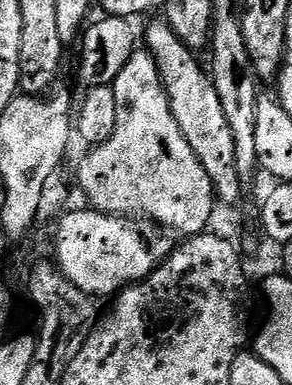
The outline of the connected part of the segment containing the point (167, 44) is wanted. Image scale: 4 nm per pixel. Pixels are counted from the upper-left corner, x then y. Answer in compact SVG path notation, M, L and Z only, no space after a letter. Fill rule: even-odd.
M158 19L147 27L145 48L153 55L162 73L162 83L170 94L174 118L180 123L180 129L184 131L192 151L196 151L196 159L204 163L204 171L208 171L208 179L212 179L215 196L227 205L237 206L242 197L244 179L238 173L236 139L232 137L228 115L224 115L224 103L220 103L220 95L216 95L216 87L209 72L203 62L201 65L194 58L197 57L195 50L185 45L165 20Z

